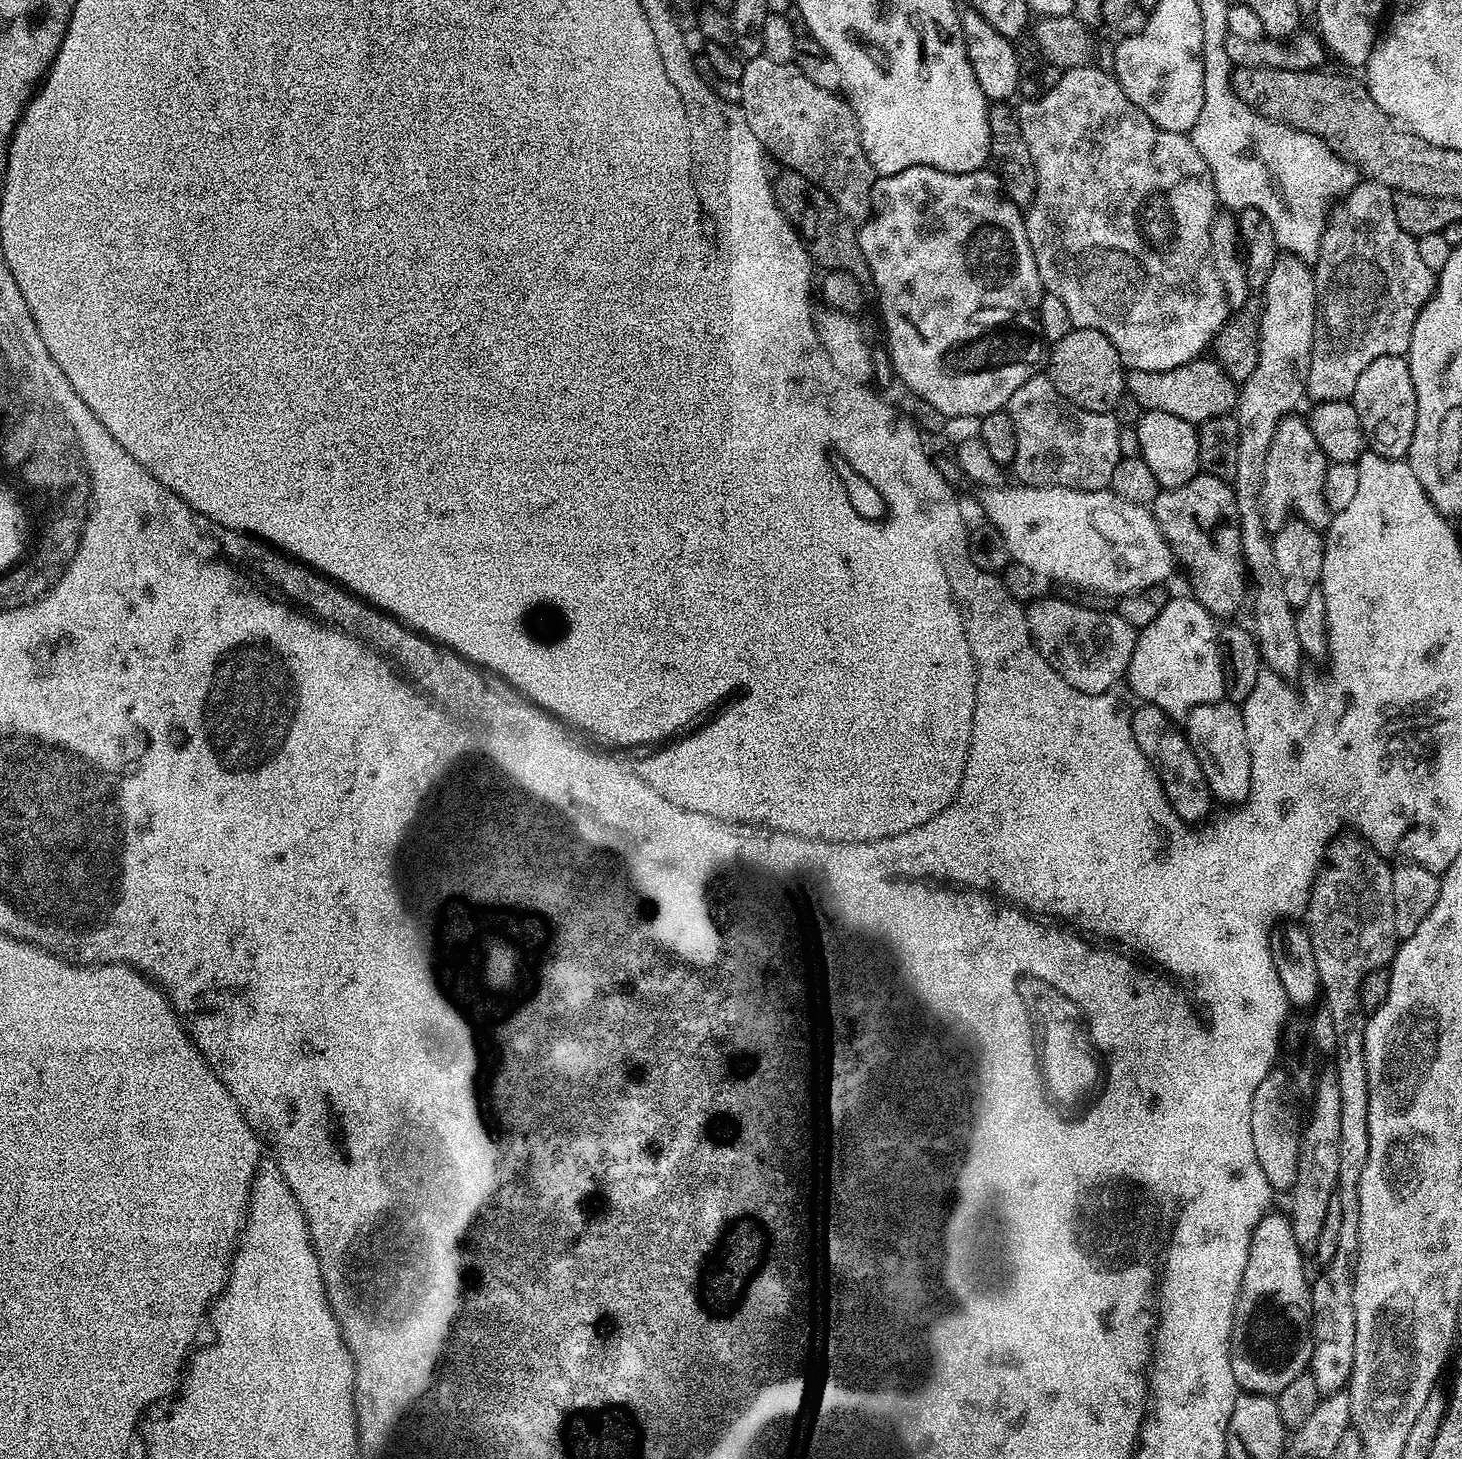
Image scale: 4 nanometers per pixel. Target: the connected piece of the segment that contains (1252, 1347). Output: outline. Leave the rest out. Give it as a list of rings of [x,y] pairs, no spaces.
[[[1269,1211],[1268,1215],[1263,1216],[1252,1235],[1250,1254],[1248,1255],[1246,1270],[1244,1271],[1242,1286],[1240,1287],[1240,1297],[1236,1303],[1236,1317],[1232,1323],[1232,1369],[1234,1370],[1237,1389],[1243,1390],[1245,1393],[1257,1392],[1260,1396],[1273,1398],[1276,1398],[1280,1392],[1285,1390],[1290,1382],[1304,1374],[1312,1362],[1312,1293],[1310,1291],[1310,1276],[1304,1273],[1305,1257],[1300,1251],[1298,1242],[1294,1242],[1294,1230],[1292,1229],[1291,1219],[1285,1213],[1283,1216],[1282,1213],[1276,1211]]]

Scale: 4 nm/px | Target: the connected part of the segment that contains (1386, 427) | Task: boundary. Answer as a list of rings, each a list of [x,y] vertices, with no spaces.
[[[1404,356],[1374,358],[1374,362],[1362,370],[1350,403],[1358,412],[1358,422],[1364,431],[1367,447],[1375,455],[1391,460],[1407,457],[1416,421],[1416,395],[1414,378],[1410,378],[1410,366]]]

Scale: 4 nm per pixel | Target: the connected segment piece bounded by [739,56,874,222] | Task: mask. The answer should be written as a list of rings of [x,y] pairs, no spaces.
[[[765,56],[751,57],[745,63],[739,82],[742,86],[740,108],[746,114],[746,122],[750,122],[750,130],[754,130],[765,153],[773,161],[781,160],[785,169],[805,176],[810,183],[821,188],[840,207],[841,214],[848,217],[849,221],[867,220],[872,210],[874,173],[866,158],[866,149],[862,146],[856,115],[847,99],[822,86],[814,86],[814,82],[810,82],[810,78],[806,78],[804,71],[795,63],[770,62],[770,58]]]

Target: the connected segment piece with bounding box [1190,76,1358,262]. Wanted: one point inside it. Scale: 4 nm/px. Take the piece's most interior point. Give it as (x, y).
(1256, 162)

